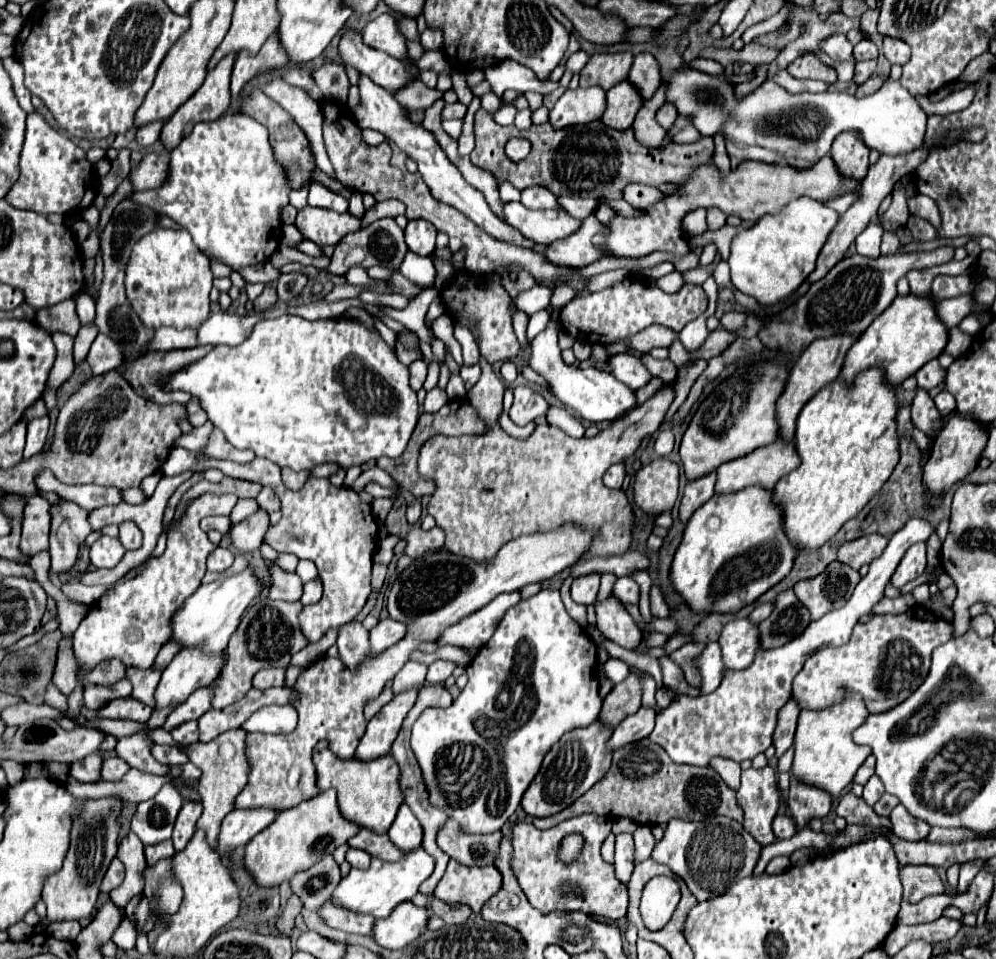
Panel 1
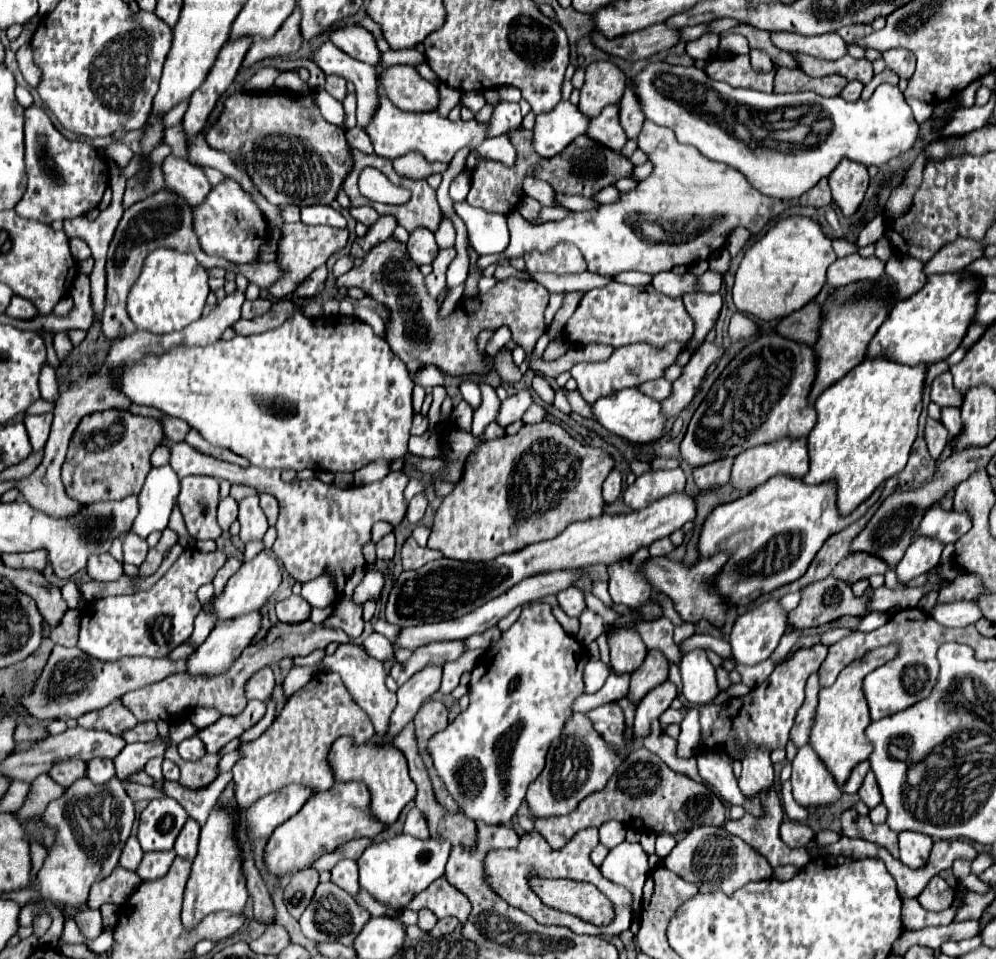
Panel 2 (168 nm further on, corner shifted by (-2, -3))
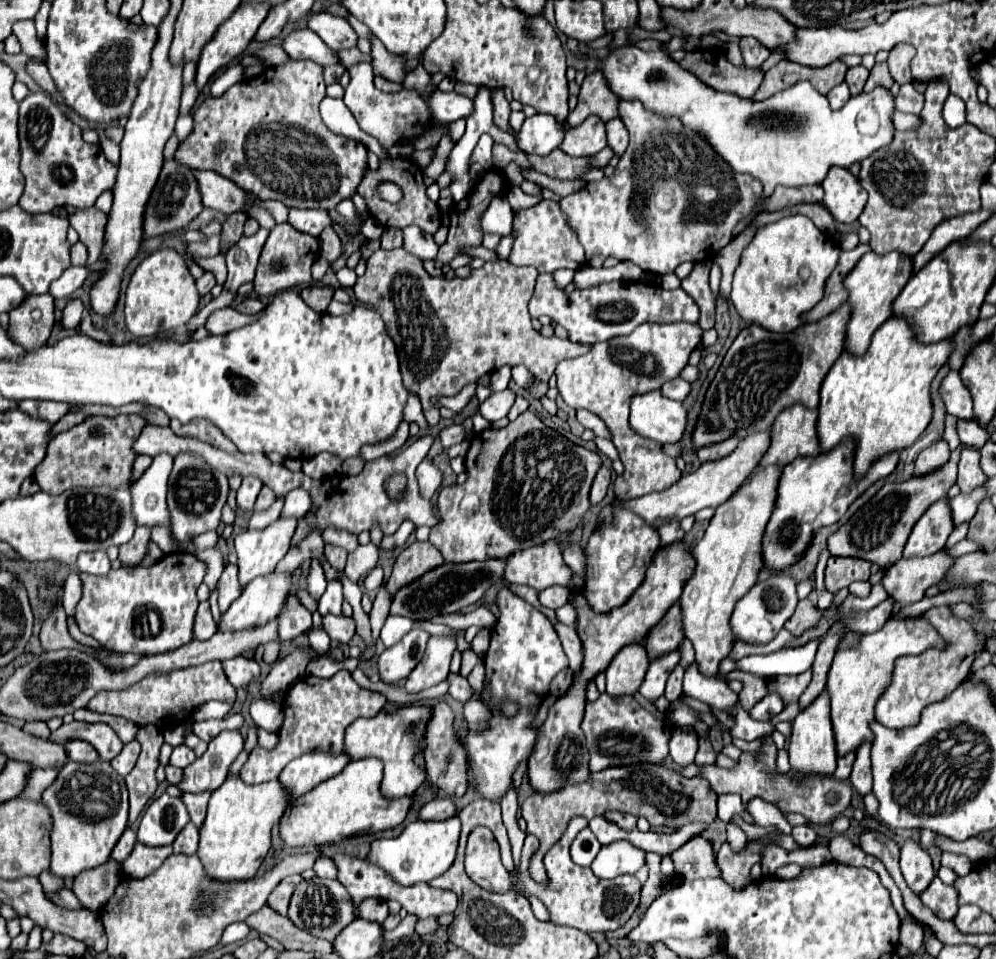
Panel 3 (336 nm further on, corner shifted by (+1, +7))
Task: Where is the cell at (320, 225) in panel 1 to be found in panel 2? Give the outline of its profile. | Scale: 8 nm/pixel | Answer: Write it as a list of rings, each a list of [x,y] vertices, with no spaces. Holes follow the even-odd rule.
[[[295,222],[295,224],[285,224],[283,230],[281,230],[281,242],[279,242],[279,248],[277,248],[277,266],[281,268],[281,278],[269,286],[269,294],[273,298],[285,298],[285,296],[291,296],[297,286],[319,266],[323,266],[327,262],[327,258],[345,248],[347,244],[347,228],[345,230],[337,230],[337,228],[331,228],[331,226],[305,226],[303,222]]]

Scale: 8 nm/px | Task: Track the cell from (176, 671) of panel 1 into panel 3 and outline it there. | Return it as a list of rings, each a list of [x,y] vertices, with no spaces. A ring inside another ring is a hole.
[[[288,574],[260,576],[252,580],[242,594],[220,614],[218,632],[238,632],[246,628],[258,628],[274,620],[292,588]]]

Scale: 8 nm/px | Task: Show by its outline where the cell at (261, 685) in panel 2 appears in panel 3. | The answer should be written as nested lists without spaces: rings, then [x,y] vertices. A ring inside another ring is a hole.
[[[238,656],[232,660],[226,660],[226,676],[236,688],[244,688],[250,682],[260,678],[260,664],[254,658]]]

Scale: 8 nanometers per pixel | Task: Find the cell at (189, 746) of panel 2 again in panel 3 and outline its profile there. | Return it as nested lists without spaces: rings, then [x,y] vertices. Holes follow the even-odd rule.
[[[180,744],[174,748],[172,756],[170,756],[170,764],[178,766],[178,768],[186,768],[188,764],[192,764],[196,760],[196,754],[192,748],[188,748],[186,744]]]

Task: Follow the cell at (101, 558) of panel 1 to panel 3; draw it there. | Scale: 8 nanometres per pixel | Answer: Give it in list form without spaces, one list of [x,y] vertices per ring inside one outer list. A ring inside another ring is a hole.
[[[104,550],[82,552],[82,556],[78,556],[78,570],[94,576],[106,576],[110,572],[110,558]]]

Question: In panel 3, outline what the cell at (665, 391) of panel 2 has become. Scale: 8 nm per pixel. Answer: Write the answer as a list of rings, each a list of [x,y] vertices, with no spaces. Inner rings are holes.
[[[674,378],[674,380],[668,380],[662,384],[660,392],[666,396],[666,398],[672,398],[672,400],[684,400],[686,394],[690,392],[690,384],[682,378]]]

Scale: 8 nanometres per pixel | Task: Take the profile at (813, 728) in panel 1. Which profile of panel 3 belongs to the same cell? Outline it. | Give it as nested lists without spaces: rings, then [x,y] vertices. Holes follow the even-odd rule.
[[[890,618],[882,630],[866,634],[856,648],[846,648],[836,652],[832,668],[828,672],[826,692],[830,694],[830,704],[832,704],[832,728],[838,756],[856,750],[864,742],[872,742],[874,736],[868,724],[870,720],[874,720],[874,704],[890,680],[894,660],[904,654],[924,652],[930,646],[944,648],[944,642],[926,620]]]

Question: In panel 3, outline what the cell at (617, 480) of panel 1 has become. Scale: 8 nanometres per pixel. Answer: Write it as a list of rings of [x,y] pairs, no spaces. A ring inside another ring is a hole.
[[[602,466],[598,470],[598,474],[594,478],[594,484],[592,484],[592,490],[590,490],[590,502],[592,504],[598,504],[606,496],[608,486],[610,486],[610,474],[612,474],[612,470],[606,468],[606,466]]]

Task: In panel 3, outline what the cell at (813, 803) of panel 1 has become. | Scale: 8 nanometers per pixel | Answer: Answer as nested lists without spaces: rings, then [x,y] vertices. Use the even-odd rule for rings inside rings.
[[[822,692],[814,704],[800,710],[800,714],[794,718],[788,752],[790,752],[792,770],[802,776],[808,776],[808,774],[832,776],[834,774],[838,756],[834,748],[834,734],[830,724],[830,700],[826,700],[826,692]]]

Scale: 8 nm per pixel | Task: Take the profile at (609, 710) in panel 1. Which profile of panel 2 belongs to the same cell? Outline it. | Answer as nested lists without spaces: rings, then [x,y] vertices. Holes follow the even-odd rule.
[[[649,650],[641,668],[631,676],[629,700],[637,704],[649,690],[665,682],[667,674],[669,674],[669,660],[659,650]]]

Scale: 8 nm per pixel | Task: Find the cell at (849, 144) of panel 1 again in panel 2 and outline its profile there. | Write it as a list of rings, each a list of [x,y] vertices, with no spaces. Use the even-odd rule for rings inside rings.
[[[841,160],[829,176],[829,186],[833,202],[841,208],[845,218],[851,218],[859,210],[869,186],[867,168],[851,160]]]

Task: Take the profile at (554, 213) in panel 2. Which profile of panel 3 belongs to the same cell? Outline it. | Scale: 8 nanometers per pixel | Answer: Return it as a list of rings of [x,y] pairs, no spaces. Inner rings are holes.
[[[513,234],[501,238],[496,252],[501,260],[506,260],[511,252],[512,244],[514,242]]]

